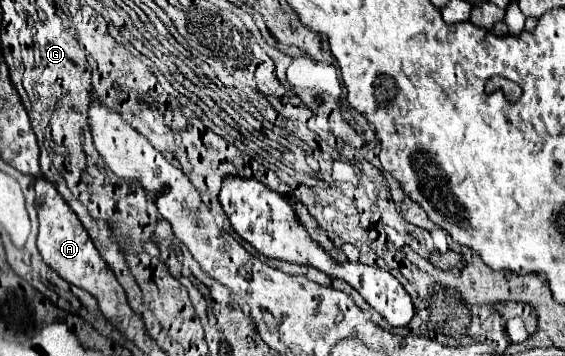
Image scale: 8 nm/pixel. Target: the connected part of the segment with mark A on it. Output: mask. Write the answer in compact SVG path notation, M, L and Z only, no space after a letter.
M40 180L36 182L36 208L38 208L38 220L40 220L40 230L38 230L38 250L44 258L44 262L58 272L66 282L86 290L92 294L92 288L100 288L102 292L118 292L124 290L114 272L108 268L108 264L100 258L98 250L94 248L86 228L82 226L82 222L76 218L76 214L70 210L70 206L66 204L66 200L58 194L58 190L46 182Z

